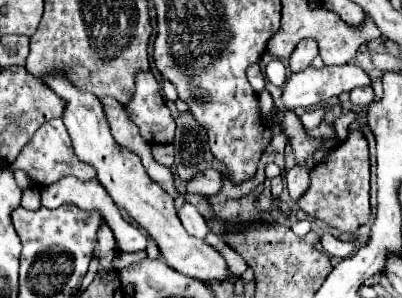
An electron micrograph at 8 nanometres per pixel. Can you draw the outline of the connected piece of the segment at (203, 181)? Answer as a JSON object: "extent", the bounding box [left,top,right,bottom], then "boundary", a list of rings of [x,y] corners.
{"extent":[188,170,224,196],"boundary":[[[206,170],[196,174],[190,182],[188,182],[188,192],[192,194],[202,194],[202,196],[212,196],[218,194],[220,188],[224,184],[224,174],[218,170]]]}

